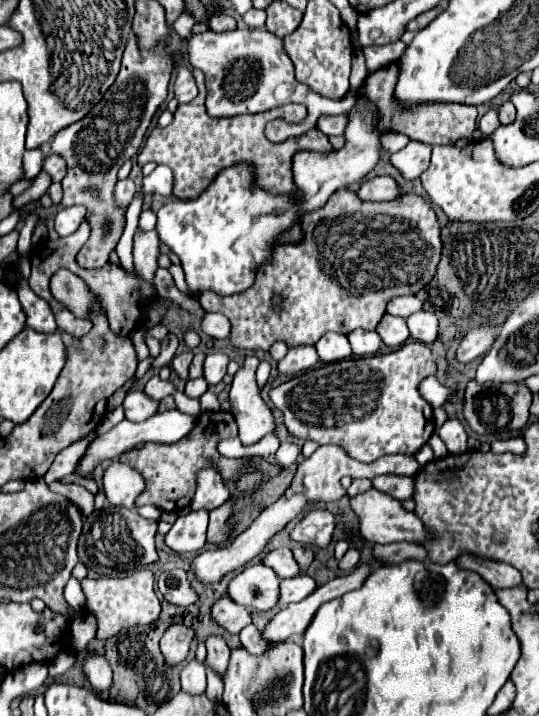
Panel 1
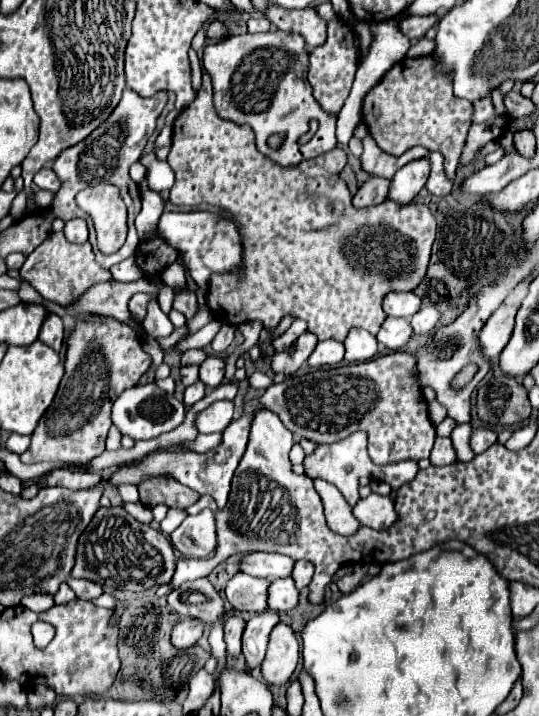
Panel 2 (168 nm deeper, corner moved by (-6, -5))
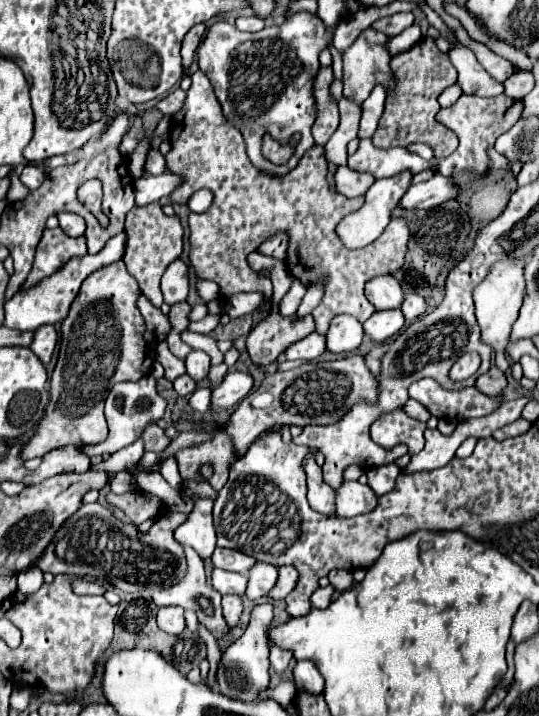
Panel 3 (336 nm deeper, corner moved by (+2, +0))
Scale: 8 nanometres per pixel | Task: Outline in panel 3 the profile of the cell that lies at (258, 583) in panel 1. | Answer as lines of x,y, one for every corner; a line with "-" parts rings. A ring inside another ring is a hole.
214,569
212,571
212,587
220,595
244,595
246,591
246,575

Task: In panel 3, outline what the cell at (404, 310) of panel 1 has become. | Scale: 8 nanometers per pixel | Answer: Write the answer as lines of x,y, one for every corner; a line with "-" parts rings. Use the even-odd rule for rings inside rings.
382,275
382,277
374,277
366,283
364,289
366,299
376,307
376,309
398,309
404,295
400,289
400,283
394,277

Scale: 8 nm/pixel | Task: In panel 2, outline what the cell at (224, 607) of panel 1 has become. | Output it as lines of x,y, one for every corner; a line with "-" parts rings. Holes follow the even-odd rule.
266,612
266,618
258,618
256,614
246,622
246,628
242,634
242,654
246,658
248,668
256,668
262,664
266,644
268,644
268,634
276,624
278,624
276,612

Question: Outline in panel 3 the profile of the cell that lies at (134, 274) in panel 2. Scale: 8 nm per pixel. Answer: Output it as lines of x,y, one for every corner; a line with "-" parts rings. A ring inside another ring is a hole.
122,232
112,237
105,247
96,255
78,255
78,257
72,257
64,267
60,267
54,275
50,277
44,277
40,283
36,283
34,287
30,289
24,289
20,291
18,295
14,295
6,305
4,305
4,311
6,311
6,319
4,319
4,325
10,327
10,329
18,329
18,331
34,331
42,325
56,325
60,319
64,319
70,311
70,305
74,301
74,297
78,295
78,289
82,285
82,281
92,273
96,271
98,267
104,267
108,263
113,263
122,259
125,247
126,247
126,233

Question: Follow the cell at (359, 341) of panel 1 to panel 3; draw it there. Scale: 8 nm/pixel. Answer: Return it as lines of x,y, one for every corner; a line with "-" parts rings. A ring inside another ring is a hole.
336,315
326,331
326,349
332,353
356,351
362,343
362,323
350,315

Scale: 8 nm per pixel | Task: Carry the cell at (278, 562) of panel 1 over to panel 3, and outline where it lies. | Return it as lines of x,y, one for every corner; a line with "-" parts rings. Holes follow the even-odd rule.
216,549
212,553
212,563
214,567
226,569
226,571
238,571
238,573
246,573
256,561
250,555
244,555
240,551
234,549

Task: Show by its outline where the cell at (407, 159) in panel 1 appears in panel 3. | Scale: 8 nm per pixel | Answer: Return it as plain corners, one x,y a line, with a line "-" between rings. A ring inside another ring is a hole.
404,171
402,175
394,175
394,177
386,177
386,179
374,181
374,185
364,195
364,205
358,211
346,215
338,223
336,235
340,237
340,241
346,247
366,247
368,243
372,243
374,239
378,239
382,235
382,231
386,229
386,225
390,223
390,213
398,205
398,199
402,199
402,195
406,193
406,189
410,187
410,179
412,179
412,173

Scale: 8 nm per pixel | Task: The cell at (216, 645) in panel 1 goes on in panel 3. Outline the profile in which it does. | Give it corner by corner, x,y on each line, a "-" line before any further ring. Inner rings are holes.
224,595
222,609
224,609
224,619
230,623
230,627
234,627
242,615
242,597
240,595

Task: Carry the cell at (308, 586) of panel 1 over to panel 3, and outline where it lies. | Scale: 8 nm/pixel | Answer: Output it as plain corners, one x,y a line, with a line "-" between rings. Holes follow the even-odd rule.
256,563
248,571
248,587
246,587
246,597
248,599
262,599
276,583
278,579
278,569
270,563

